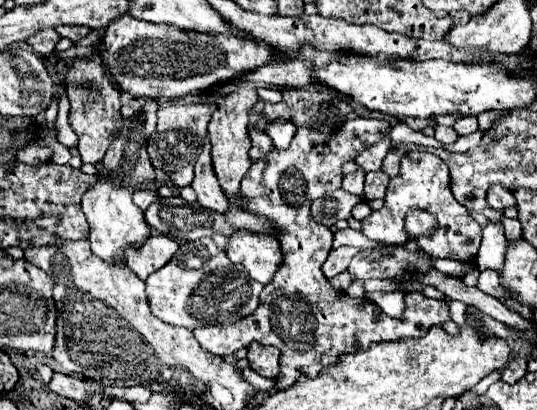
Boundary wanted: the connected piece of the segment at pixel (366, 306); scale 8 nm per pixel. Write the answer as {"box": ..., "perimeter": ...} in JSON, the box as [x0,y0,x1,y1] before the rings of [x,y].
{"box":[192,116,458,388],"perimeter":[[[350,116],[342,122],[336,134],[324,136],[318,132],[312,132],[308,128],[298,128],[292,144],[288,150],[272,150],[266,158],[258,160],[248,174],[244,176],[240,184],[240,198],[230,202],[230,206],[236,206],[240,210],[248,210],[258,216],[266,216],[266,220],[272,220],[274,224],[274,236],[280,242],[282,250],[282,264],[276,270],[272,282],[268,282],[260,294],[260,306],[254,310],[254,314],[230,324],[230,326],[202,326],[194,328],[192,334],[200,342],[200,346],[212,354],[234,354],[242,346],[248,346],[250,342],[262,342],[272,344],[280,350],[280,376],[278,376],[278,388],[286,388],[294,384],[300,376],[316,376],[324,366],[338,360],[340,354],[368,350],[372,342],[390,342],[400,338],[418,338],[424,336],[428,328],[442,326],[450,334],[458,334],[458,326],[450,320],[448,304],[442,300],[428,298],[418,292],[406,294],[406,314],[402,320],[394,320],[392,316],[386,316],[376,304],[370,304],[368,298],[350,298],[346,292],[340,292],[330,286],[328,278],[322,274],[322,264],[332,248],[332,230],[318,224],[312,218],[310,206],[312,202],[322,196],[320,192],[336,190],[342,182],[342,162],[356,158],[362,150],[378,142],[388,134],[390,126],[384,120],[366,120],[362,116]]]}

